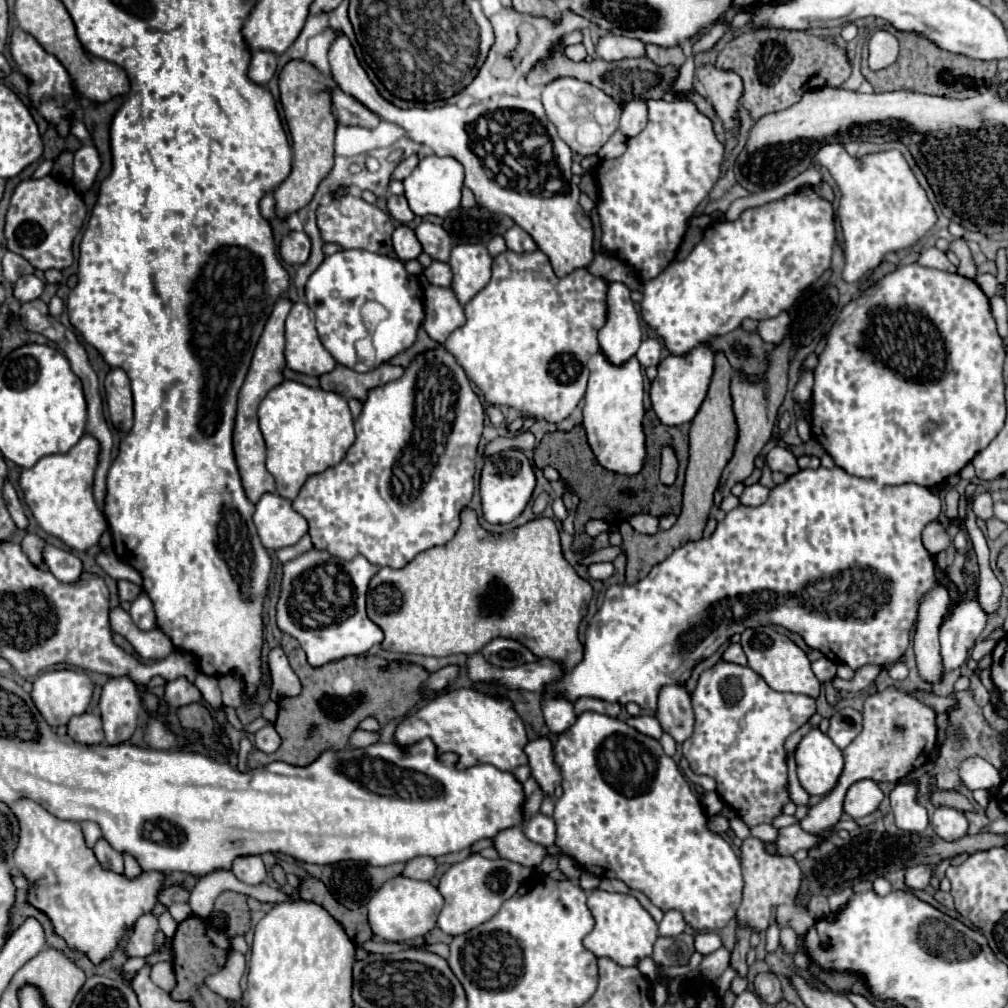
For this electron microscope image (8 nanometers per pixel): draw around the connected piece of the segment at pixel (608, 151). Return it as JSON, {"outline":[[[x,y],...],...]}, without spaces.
{"outline":[[[614,132],[614,136],[610,136],[610,140],[602,146],[602,150],[598,152],[598,158],[618,158],[622,156],[622,152],[626,150],[626,138],[622,136],[622,132]]]}

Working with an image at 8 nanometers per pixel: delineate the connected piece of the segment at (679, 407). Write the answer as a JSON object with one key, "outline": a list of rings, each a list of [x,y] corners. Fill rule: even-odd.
{"outline":[[[696,346],[684,356],[668,356],[658,364],[658,376],[651,383],[649,396],[656,416],[666,426],[678,426],[692,422],[702,400],[706,398],[708,384],[714,371],[714,351],[708,346]]]}

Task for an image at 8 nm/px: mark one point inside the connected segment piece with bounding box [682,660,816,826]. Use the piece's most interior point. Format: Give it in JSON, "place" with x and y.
{"place":[741,723]}

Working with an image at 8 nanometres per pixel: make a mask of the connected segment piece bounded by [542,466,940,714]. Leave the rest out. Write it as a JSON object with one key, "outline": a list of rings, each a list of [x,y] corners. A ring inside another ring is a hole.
{"outline":[[[838,466],[832,468],[832,470],[828,470],[828,468],[800,470],[798,474],[790,476],[784,484],[774,486],[770,490],[768,502],[764,502],[758,508],[750,508],[750,506],[738,506],[738,508],[734,508],[732,512],[726,514],[726,518],[722,522],[718,522],[718,528],[714,530],[714,534],[710,538],[702,538],[698,542],[686,542],[684,546],[676,548],[664,562],[656,564],[646,578],[638,580],[636,584],[614,584],[614,586],[610,586],[606,590],[606,594],[604,594],[604,602],[600,606],[600,610],[594,614],[594,618],[590,620],[590,624],[586,628],[584,660],[576,668],[572,668],[570,672],[562,674],[562,678],[558,678],[552,686],[546,686],[542,698],[566,698],[568,702],[576,702],[578,698],[588,696],[588,698],[600,698],[600,700],[606,700],[606,702],[618,702],[622,706],[628,704],[628,702],[636,702],[640,708],[652,710],[656,714],[658,692],[664,686],[668,686],[668,684],[684,684],[690,678],[690,674],[696,668],[696,664],[700,660],[712,656],[730,636],[740,634],[746,628],[754,628],[754,626],[760,626],[760,624],[762,626],[772,626],[772,624],[784,626],[790,632],[800,634],[810,648],[820,650],[832,662],[846,662],[854,670],[864,666],[864,664],[880,664],[880,666],[894,664],[904,654],[904,650],[908,646],[910,630],[916,624],[920,598],[936,584],[934,560],[932,560],[930,552],[922,546],[922,530],[932,520],[938,520],[938,516],[940,516],[940,498],[932,490],[928,490],[926,486],[918,486],[918,484],[878,486],[874,480],[850,476],[850,474],[846,474]],[[874,586],[876,586],[876,594],[874,596],[872,594],[866,596],[868,588],[874,590]]]}

